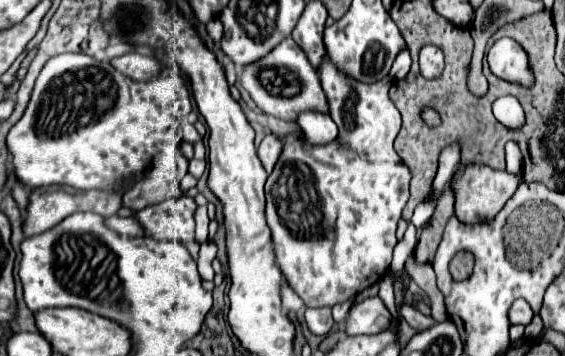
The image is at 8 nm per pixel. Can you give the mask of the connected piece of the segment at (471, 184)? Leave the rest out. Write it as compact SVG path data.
M470 164L466 168L458 168L454 174L454 192L456 192L456 218L474 224L474 222L488 222L494 220L494 216L500 212L500 208L510 200L510 196L518 188L518 178L508 172L498 172L486 166Z

